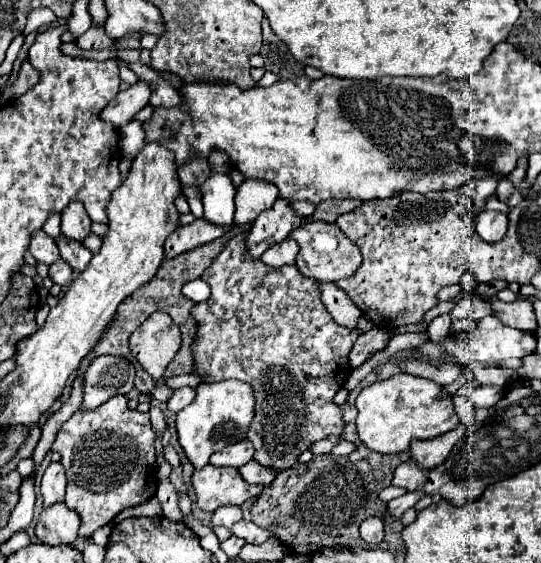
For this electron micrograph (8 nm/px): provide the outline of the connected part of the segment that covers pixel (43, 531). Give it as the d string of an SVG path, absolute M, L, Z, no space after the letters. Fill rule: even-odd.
M64 502L52 504L50 508L44 508L34 534L42 544L58 546L58 544L72 544L76 540L76 532L80 526L80 518L74 510L70 510Z

